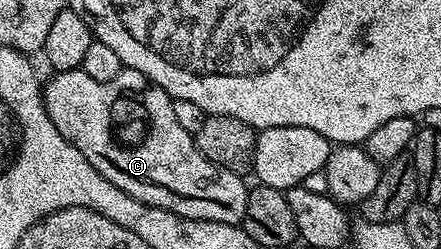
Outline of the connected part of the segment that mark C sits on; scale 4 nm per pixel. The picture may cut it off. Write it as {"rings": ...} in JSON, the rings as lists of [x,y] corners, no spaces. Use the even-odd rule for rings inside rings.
{"rings":[[[74,68],[73,70],[65,70],[64,72],[55,72],[52,80],[42,85],[43,89],[43,105],[49,114],[49,118],[53,122],[53,126],[57,126],[57,130],[70,144],[77,146],[77,150],[81,150],[81,154],[89,162],[89,166],[93,166],[93,170],[97,170],[106,180],[113,182],[113,186],[117,186],[127,196],[137,198],[142,204],[148,204],[154,208],[164,208],[178,216],[184,216],[190,220],[208,220],[209,222],[221,222],[222,224],[238,224],[242,225],[245,218],[245,202],[249,191],[249,184],[246,184],[244,177],[237,172],[230,172],[221,166],[217,166],[213,162],[209,162],[209,158],[205,158],[201,154],[201,150],[197,150],[195,138],[181,126],[177,126],[177,118],[173,118],[173,98],[161,86],[157,86],[149,78],[145,78],[145,74],[141,74],[132,68],[124,68],[121,74],[117,74],[117,78],[113,78],[110,82],[93,82],[93,78],[89,78],[89,74],[85,74],[82,68]]]}

